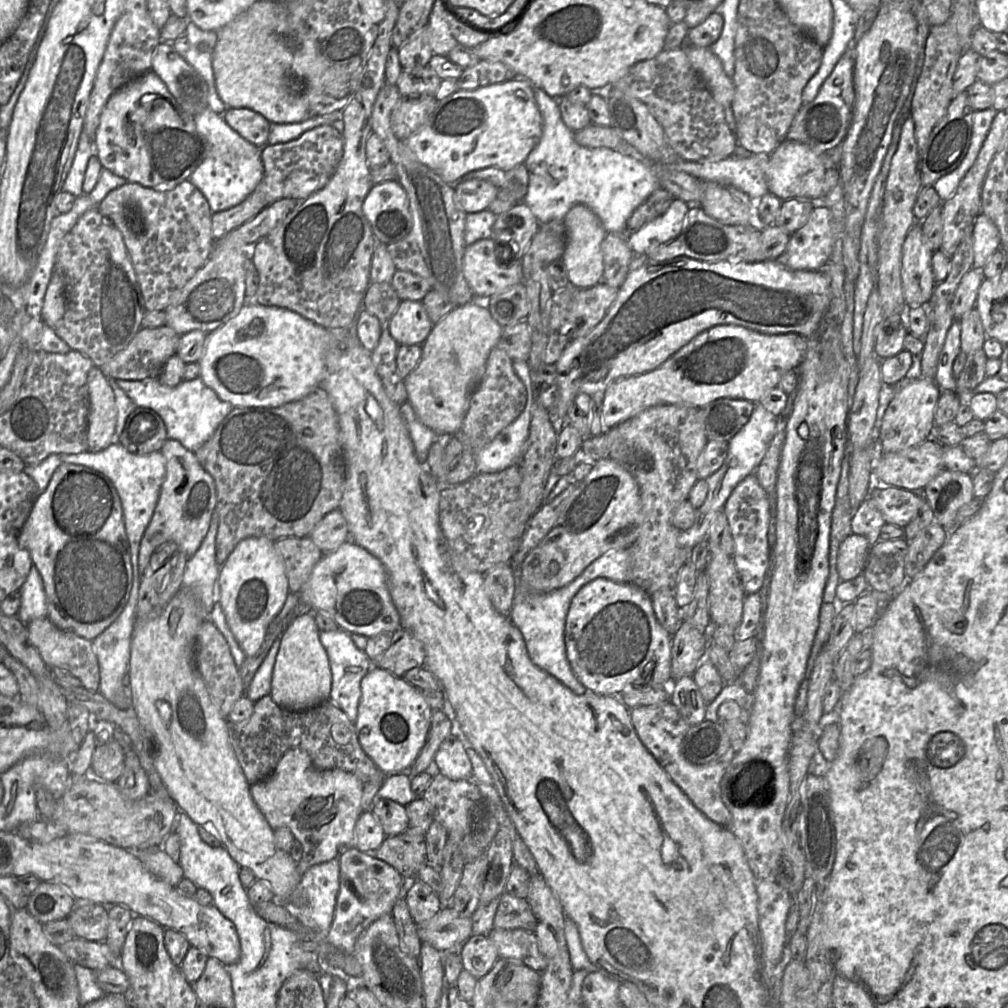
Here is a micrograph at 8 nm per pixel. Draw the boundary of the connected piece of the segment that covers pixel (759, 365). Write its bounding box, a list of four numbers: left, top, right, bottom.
[602,325,809,429]

